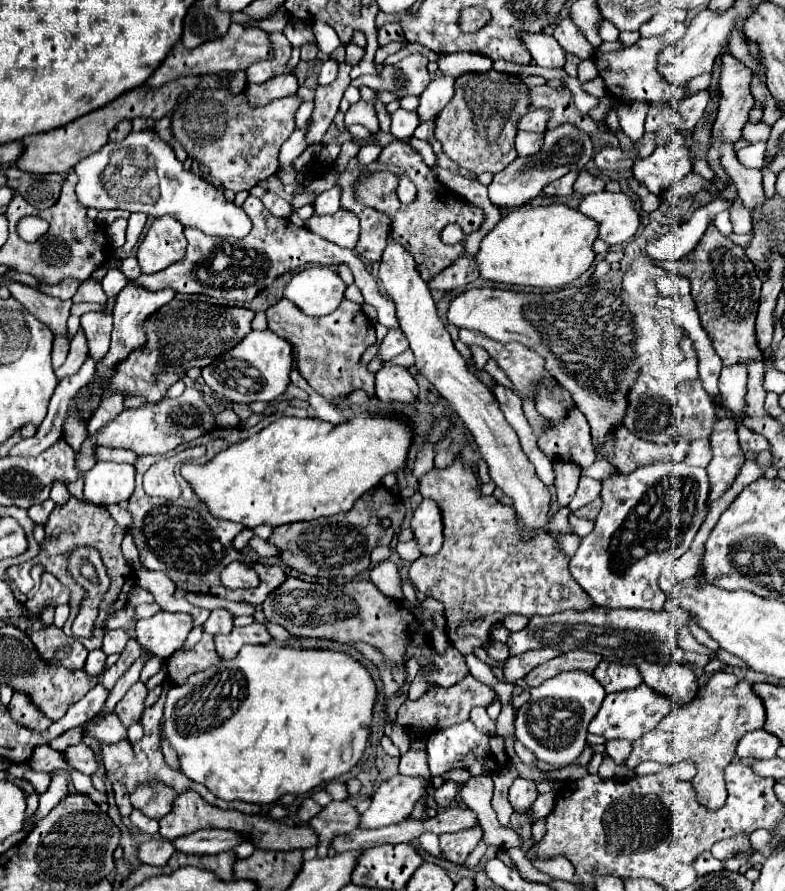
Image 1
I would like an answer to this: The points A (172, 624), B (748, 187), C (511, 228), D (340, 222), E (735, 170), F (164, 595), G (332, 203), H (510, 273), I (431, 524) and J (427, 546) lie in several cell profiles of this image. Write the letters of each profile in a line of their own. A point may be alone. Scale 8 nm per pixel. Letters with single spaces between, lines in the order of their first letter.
A
B E
C H
D
F
G
I J

